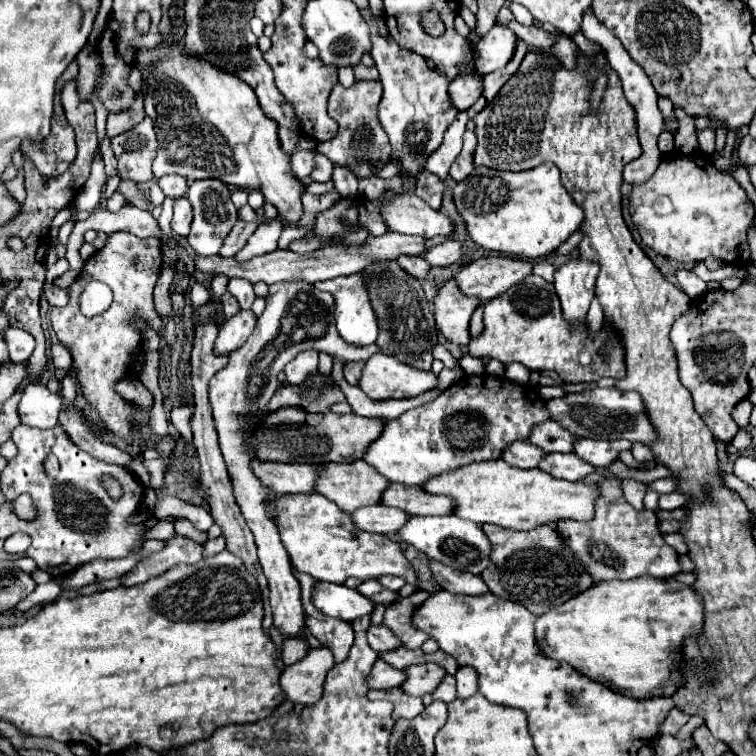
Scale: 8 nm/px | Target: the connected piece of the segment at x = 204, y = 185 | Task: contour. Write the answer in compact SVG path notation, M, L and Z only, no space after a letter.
M196 180L188 190L188 200L194 208L192 230L188 234L188 244L198 256L216 256L224 244L224 238L238 220L238 210L230 200L230 190L220 180Z

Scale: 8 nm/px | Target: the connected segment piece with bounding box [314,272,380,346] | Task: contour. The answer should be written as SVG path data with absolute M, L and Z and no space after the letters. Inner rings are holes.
M358 272L358 274L352 274L352 276L338 276L338 278L314 284L318 290L326 290L326 292L334 294L334 298L336 298L336 312L334 312L336 330L340 332L344 342L354 344L354 346L368 346L368 344L376 342L378 332L380 332L376 314L372 310L372 304L370 304L368 292L366 292L364 276L366 276L366 272Z

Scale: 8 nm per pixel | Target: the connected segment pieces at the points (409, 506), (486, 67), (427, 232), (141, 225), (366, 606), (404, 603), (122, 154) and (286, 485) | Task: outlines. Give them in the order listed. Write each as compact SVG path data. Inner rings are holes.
M390 484L382 496L384 506L396 506L412 516L450 516L456 502L448 496L428 494L422 488Z
M494 24L492 30L476 44L478 54L474 58L476 70L480 74L490 74L498 68L504 68L510 62L514 48L516 48L516 34L510 28L504 28L502 24Z
M402 194L382 204L382 216L392 232L424 238L446 236L454 232L454 222L438 210L432 210L416 194Z
M122 206L118 212L108 212L108 210L94 210L88 218L78 220L70 240L68 240L68 252L66 252L66 260L70 264L70 270L80 270L84 260L80 258L80 246L82 246L82 236L88 230L104 230L106 234L112 232L130 232L138 238L148 238L148 236L156 236L162 240L162 254L166 260L176 260L178 252L176 248L168 246L166 236L162 234L162 230L158 228L158 222L154 220L154 216L148 210L138 210L134 206Z
M318 582L312 592L312 600L326 616L342 618L346 622L352 622L366 614L370 616L376 608L376 602L368 600L358 590L350 590L344 584L330 582Z
M424 590L414 592L408 598L400 598L398 602L390 604L386 608L386 616L384 616L384 626L392 628L392 632L402 640L402 644L406 648L420 648L430 636L426 632L420 632L414 624L412 624L412 616L416 612L416 608L420 604L424 604L424 600L430 594Z
M148 116L132 130L112 138L112 150L118 160L118 172L122 178L134 182L148 182L154 178L152 160L158 150L152 120Z
M252 462L254 474L272 488L278 496L284 494L312 494L320 476L320 464L276 464Z

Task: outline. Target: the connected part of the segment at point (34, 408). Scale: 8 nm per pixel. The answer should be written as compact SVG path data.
M32 380L24 386L18 412L20 412L20 420L26 426L54 428L58 422L60 408L62 408L60 396L50 392L46 384L42 384L40 380Z

